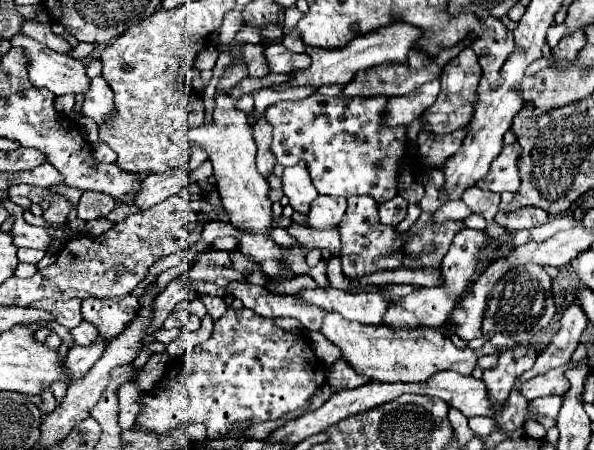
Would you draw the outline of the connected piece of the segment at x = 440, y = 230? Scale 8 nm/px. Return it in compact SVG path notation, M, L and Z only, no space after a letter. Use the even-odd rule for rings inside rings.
M371 195L347 197L347 211L339 227L343 275L353 281L355 277L363 279L377 269L439 269L445 251L449 251L453 237L461 229L465 229L465 221L437 223L431 211L423 211L409 231L397 233L395 227L387 227L379 221L379 205ZM373 257L379 257L381 261L375 263Z

